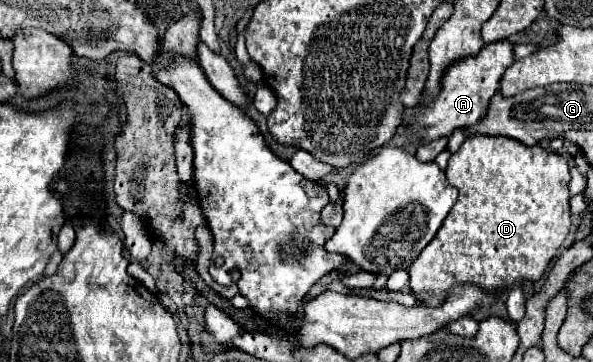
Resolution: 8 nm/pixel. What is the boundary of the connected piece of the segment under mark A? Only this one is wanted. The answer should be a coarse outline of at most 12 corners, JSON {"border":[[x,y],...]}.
{"border":[[513,42],[455,62],[441,94],[417,108],[419,140],[451,136],[487,114],[515,62]]}

